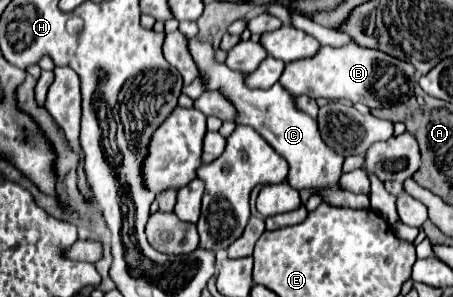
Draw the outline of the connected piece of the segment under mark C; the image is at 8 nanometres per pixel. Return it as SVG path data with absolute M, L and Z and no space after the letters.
M181 22L179 24L181 34L187 38L187 48L199 68L199 76L203 80L205 90L219 90L237 110L235 124L251 126L255 128L287 162L289 162L289 178L287 182L295 190L311 188L317 196L321 196L327 204L339 206L339 208L367 209L370 207L369 196L347 192L339 186L339 178L343 174L343 156L335 154L323 140L317 128L317 120L309 114L301 112L295 106L295 98L277 82L267 90L253 90L245 86L245 72L237 72L227 68L227 64L215 60L215 48L211 42L201 40L199 28L195 22Z

